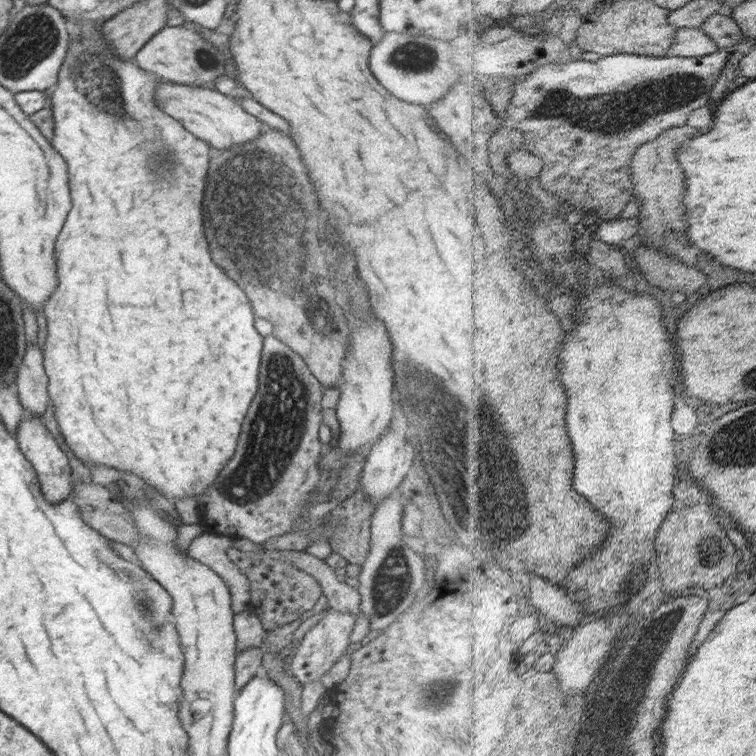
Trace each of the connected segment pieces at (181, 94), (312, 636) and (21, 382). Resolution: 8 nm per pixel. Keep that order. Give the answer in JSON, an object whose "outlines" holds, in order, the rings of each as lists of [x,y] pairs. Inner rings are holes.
{"outlines":[[[[161,80],[154,93],[156,104],[166,114],[175,118],[198,139],[206,142],[212,150],[234,148],[250,144],[262,136],[266,128],[262,120],[246,112],[237,99],[210,87],[195,87]]],[[[329,610],[318,624],[306,632],[299,647],[295,650],[296,654],[289,668],[292,676],[297,678],[302,686],[314,680],[328,681],[328,672],[332,666],[342,657],[347,657],[353,648],[349,634],[353,630],[355,621],[356,618],[352,614]]],[[[27,343],[15,377],[17,395],[27,413],[43,418],[49,404],[49,378],[43,367],[43,352],[38,343]]]]}

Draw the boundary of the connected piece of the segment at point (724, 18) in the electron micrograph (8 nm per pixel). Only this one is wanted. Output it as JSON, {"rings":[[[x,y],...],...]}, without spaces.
{"rings":[[[720,12],[711,16],[704,26],[705,31],[721,46],[731,48],[743,42],[746,34],[731,12]]]}

